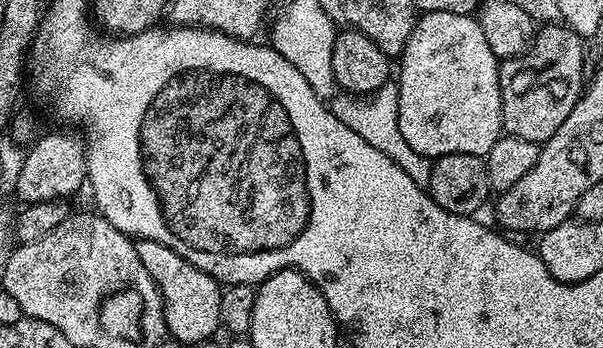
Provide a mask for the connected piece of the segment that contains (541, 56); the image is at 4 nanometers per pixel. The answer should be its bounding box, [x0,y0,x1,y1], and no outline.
[499,23,586,143]

